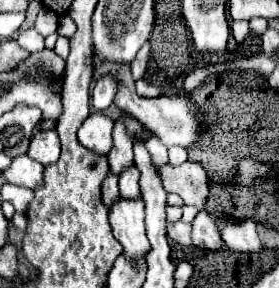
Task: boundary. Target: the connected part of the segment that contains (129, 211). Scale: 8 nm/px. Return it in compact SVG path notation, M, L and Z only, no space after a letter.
M117 201L109 213L109 223L113 227L113 237L123 245L123 255L131 263L137 263L149 255L151 245L145 235L143 201Z

